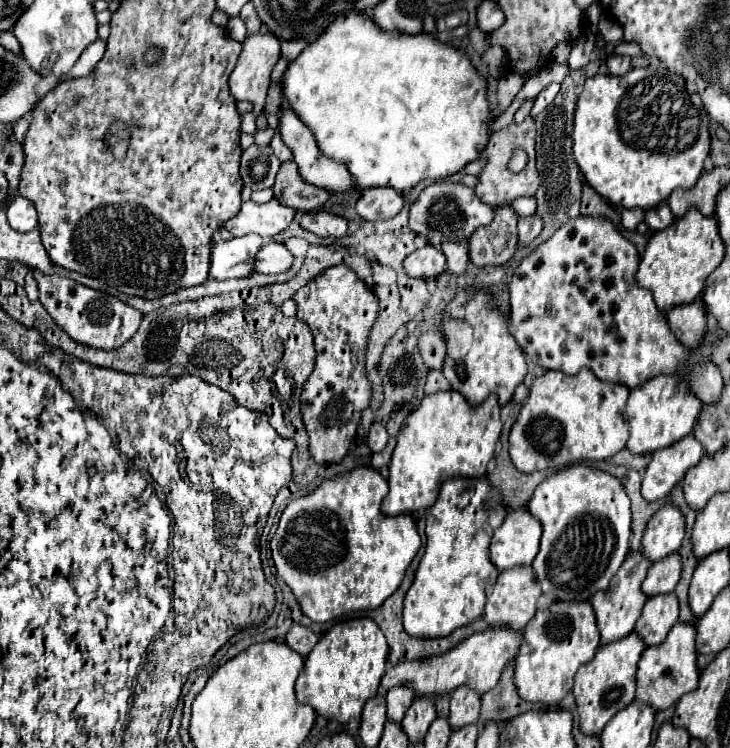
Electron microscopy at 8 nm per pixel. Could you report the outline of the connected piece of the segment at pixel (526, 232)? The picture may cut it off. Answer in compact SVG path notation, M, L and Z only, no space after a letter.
M528 215L528 217L520 217L518 219L518 237L522 245L528 245L532 239L536 239L540 235L544 227L544 221L540 215Z

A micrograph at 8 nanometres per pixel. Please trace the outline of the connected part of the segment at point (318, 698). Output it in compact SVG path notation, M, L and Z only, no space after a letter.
M370 617L340 621L322 635L306 657L304 669L296 681L296 697L322 717L330 717L340 723L346 723L352 717L360 719L364 703L378 693L380 679L386 671L386 659L386 639Z

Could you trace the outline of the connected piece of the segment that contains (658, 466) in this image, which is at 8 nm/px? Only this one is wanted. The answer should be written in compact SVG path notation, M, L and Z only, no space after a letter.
M686 435L670 447L654 451L648 469L642 479L642 497L646 501L662 499L670 489L684 477L684 473L694 467L704 455L704 447L696 437Z

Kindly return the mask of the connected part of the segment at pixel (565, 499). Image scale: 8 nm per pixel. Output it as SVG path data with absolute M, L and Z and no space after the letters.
M584 463L572 465L546 477L528 501L528 511L540 519L544 533L540 541L540 551L534 559L534 573L540 581L542 593L552 593L560 601L586 601L596 591L606 591L612 577L620 569L624 557L628 555L630 541L630 499L620 485L620 481L604 471L592 469Z

